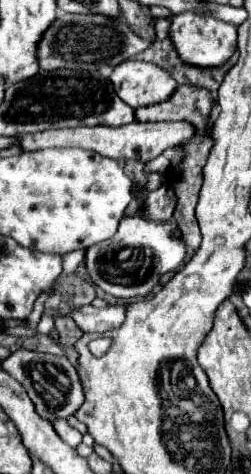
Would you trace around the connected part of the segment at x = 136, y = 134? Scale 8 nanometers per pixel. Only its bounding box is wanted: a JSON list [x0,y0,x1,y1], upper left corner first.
[18,122,196,162]

